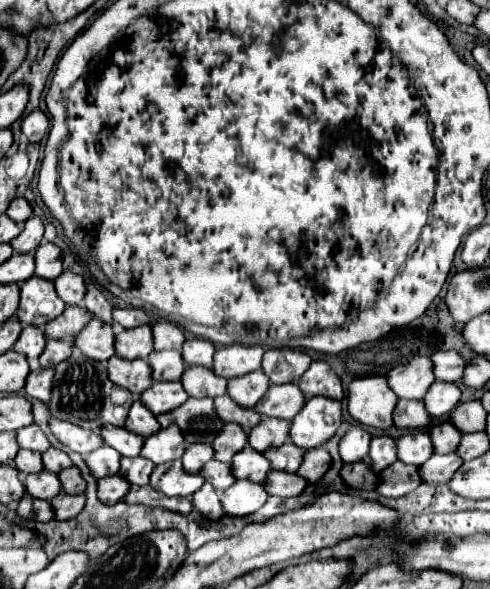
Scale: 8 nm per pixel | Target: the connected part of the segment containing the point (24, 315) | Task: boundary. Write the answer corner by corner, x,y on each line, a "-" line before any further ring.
29,277
21,283
21,301
17,317
21,325
35,325
43,329
51,319
59,317
65,303
57,297
53,281
43,281
41,277

